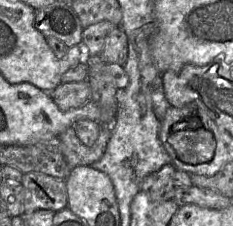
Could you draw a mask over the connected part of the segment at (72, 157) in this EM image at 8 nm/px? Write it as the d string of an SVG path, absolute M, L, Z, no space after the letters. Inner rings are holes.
M100 125L97 140L87 146L78 138L73 126L68 127L59 136L60 147L70 168L82 165L91 165L104 154L110 140L112 129L107 125Z

